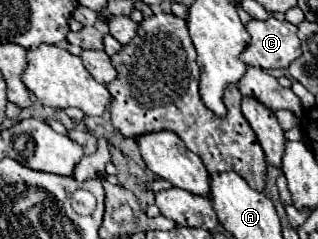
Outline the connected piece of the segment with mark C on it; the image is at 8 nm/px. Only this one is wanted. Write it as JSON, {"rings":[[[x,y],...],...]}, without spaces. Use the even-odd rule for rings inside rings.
{"rings":[[[250,20],[246,30],[250,34],[250,44],[240,54],[240,60],[248,66],[258,66],[264,70],[288,68],[302,54],[296,26],[286,20]]]}

